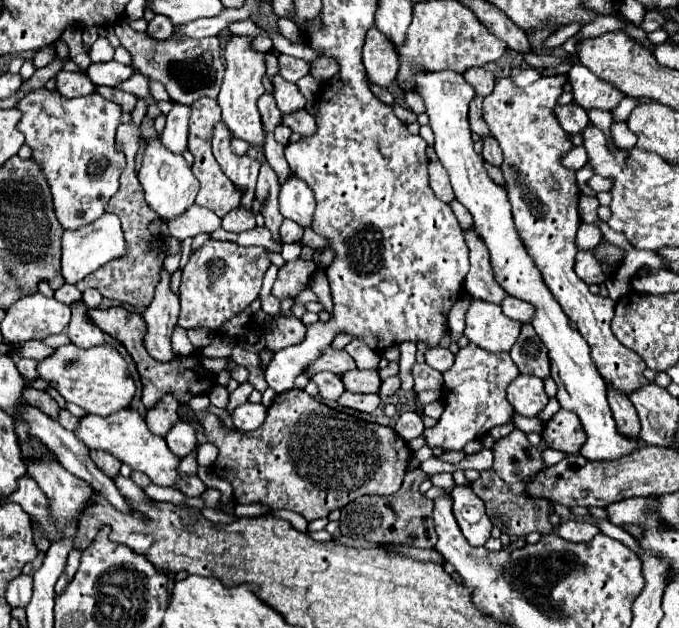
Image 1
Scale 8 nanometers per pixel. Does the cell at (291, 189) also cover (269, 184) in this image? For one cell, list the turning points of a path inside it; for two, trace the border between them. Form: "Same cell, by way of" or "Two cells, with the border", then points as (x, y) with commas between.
Two cells, with the border (282, 184), (278, 196), (278, 204), (281, 215), (283, 215), (285, 219)

